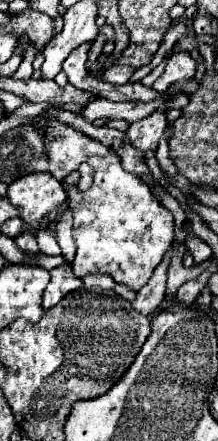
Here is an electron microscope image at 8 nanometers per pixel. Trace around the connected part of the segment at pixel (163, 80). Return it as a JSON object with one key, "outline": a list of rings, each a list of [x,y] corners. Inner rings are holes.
{"outline":[[[174,52],[166,64],[164,74],[154,82],[154,90],[156,92],[166,92],[170,84],[178,82],[178,80],[186,80],[186,78],[194,78],[196,74],[196,62],[192,60],[192,56],[188,52]]]}

